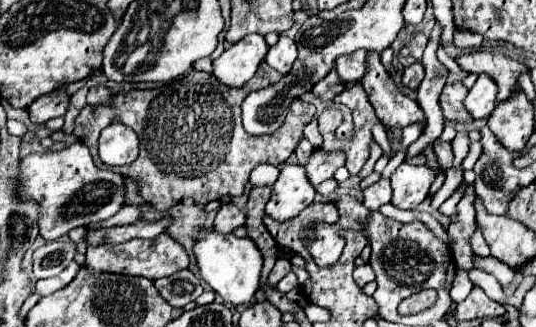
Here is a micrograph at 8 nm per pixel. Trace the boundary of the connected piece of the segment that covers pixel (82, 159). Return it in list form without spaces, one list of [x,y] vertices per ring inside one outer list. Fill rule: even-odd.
[[[81,141],[61,149],[33,153],[21,159],[21,195],[39,203],[39,233],[53,241],[71,229],[89,223],[101,223],[113,217],[125,205],[125,177],[95,167],[89,147]]]

